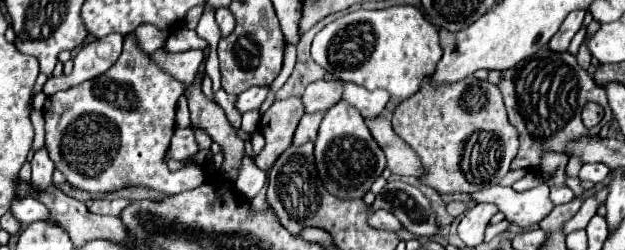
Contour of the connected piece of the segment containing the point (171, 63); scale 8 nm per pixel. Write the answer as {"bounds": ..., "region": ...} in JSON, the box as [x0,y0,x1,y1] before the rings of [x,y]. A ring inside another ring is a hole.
{"bounds":[151,46,203,85],"region":[[[162,46],[151,55],[151,59],[159,63],[159,67],[167,71],[171,77],[187,85],[195,77],[199,61],[203,59],[203,52],[202,50],[190,50],[190,52],[167,53]]]}

